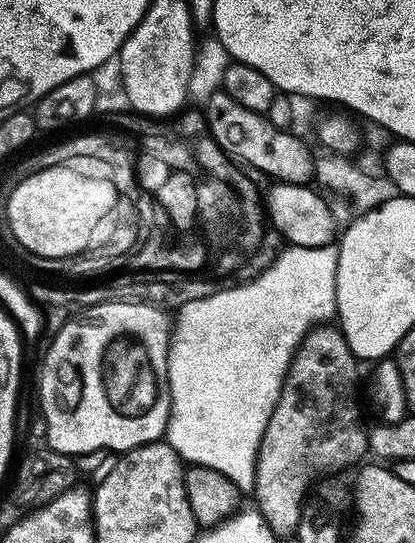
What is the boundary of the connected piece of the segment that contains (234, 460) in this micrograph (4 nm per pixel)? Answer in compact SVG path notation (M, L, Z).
M329 246L324 248L298 248L285 247L286 250L265 270L261 276L253 278L249 284L240 284L237 288L221 287L212 296L202 298L198 302L186 302L186 306L178 309L174 316L174 323L170 328L170 339L168 341L168 389L170 390L170 418L168 419L168 430L166 443L180 455L180 459L189 465L201 464L210 470L218 470L218 474L226 474L234 486L238 486L241 493L248 494L256 487L256 455L262 442L262 434L270 422L270 414L274 414L274 406L280 397L280 391L284 385L284 379L288 373L288 367L297 346L304 340L304 335L311 332L313 328L331 321L336 316L336 254L337 249Z

